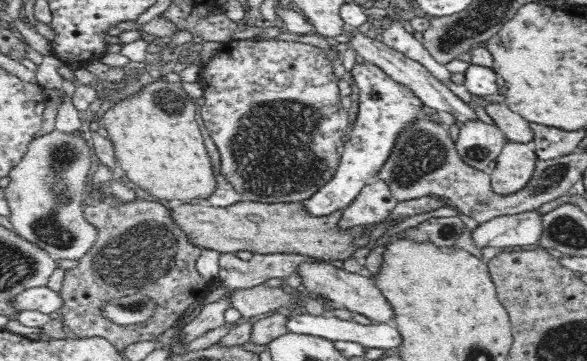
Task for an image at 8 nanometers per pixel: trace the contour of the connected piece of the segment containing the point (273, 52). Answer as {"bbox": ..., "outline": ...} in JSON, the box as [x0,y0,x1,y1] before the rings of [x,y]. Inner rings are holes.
{"bbox":[197,40,348,202],"outline":[[[232,40],[213,46],[206,54],[206,64],[201,66],[197,83],[204,93],[204,106],[200,111],[200,118],[204,128],[212,142],[219,150],[220,173],[230,183],[230,186],[240,194],[242,199],[254,202],[298,202],[310,198],[317,190],[323,188],[339,166],[340,155],[345,144],[344,138],[346,126],[348,126],[348,111],[338,110],[340,108],[340,92],[336,88],[338,80],[332,70],[332,64],[326,59],[325,52],[310,44],[300,42],[284,42],[284,40]]]}

